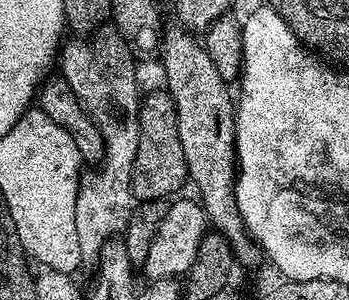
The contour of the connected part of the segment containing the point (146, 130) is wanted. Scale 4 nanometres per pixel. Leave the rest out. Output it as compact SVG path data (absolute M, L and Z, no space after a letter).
M166 88L144 92L139 103L139 142L131 172L131 195L136 202L161 201L170 198L188 184L185 151L181 151L181 135L177 135L177 107Z

